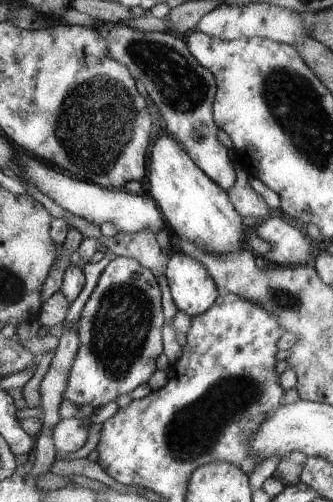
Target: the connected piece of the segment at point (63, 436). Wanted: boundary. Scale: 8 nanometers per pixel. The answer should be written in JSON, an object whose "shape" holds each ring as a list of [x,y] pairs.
{"shape":[[[81,417],[61,419],[53,428],[46,431],[57,451],[72,453],[84,447],[88,440],[90,428],[84,427]]]}

